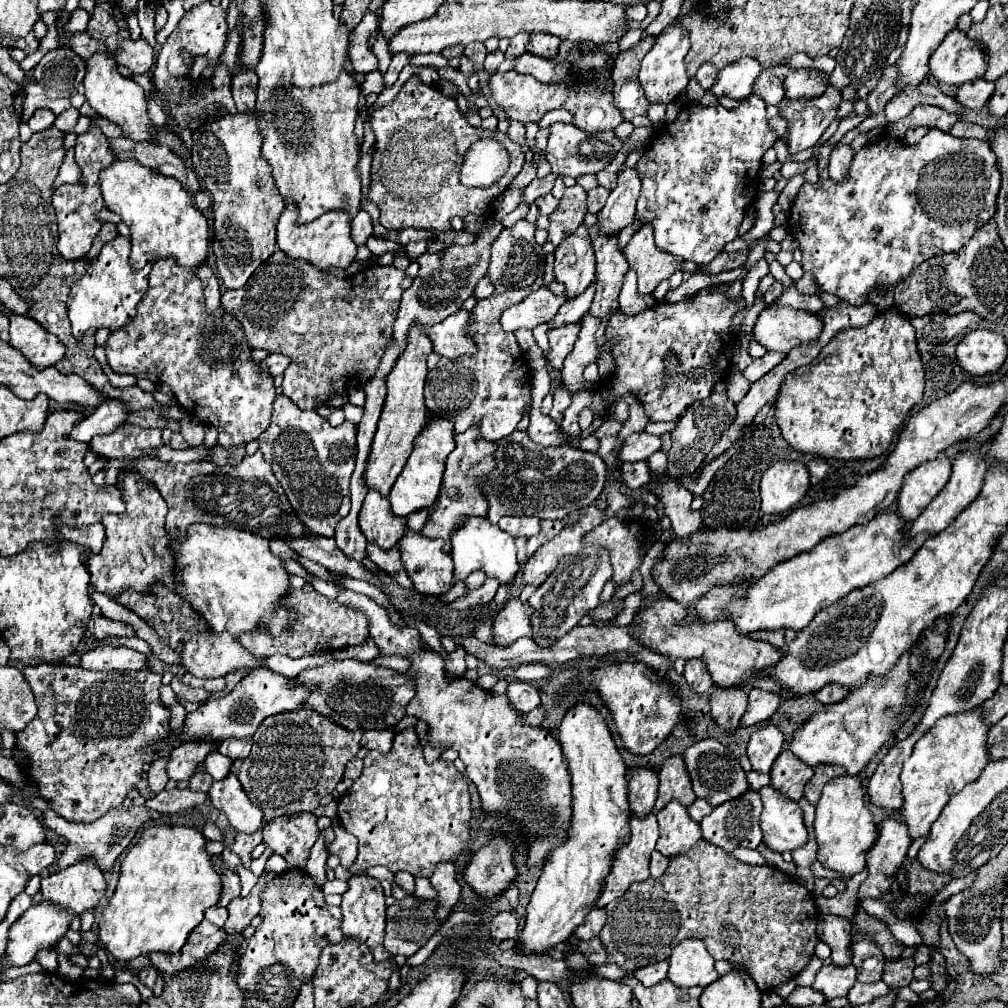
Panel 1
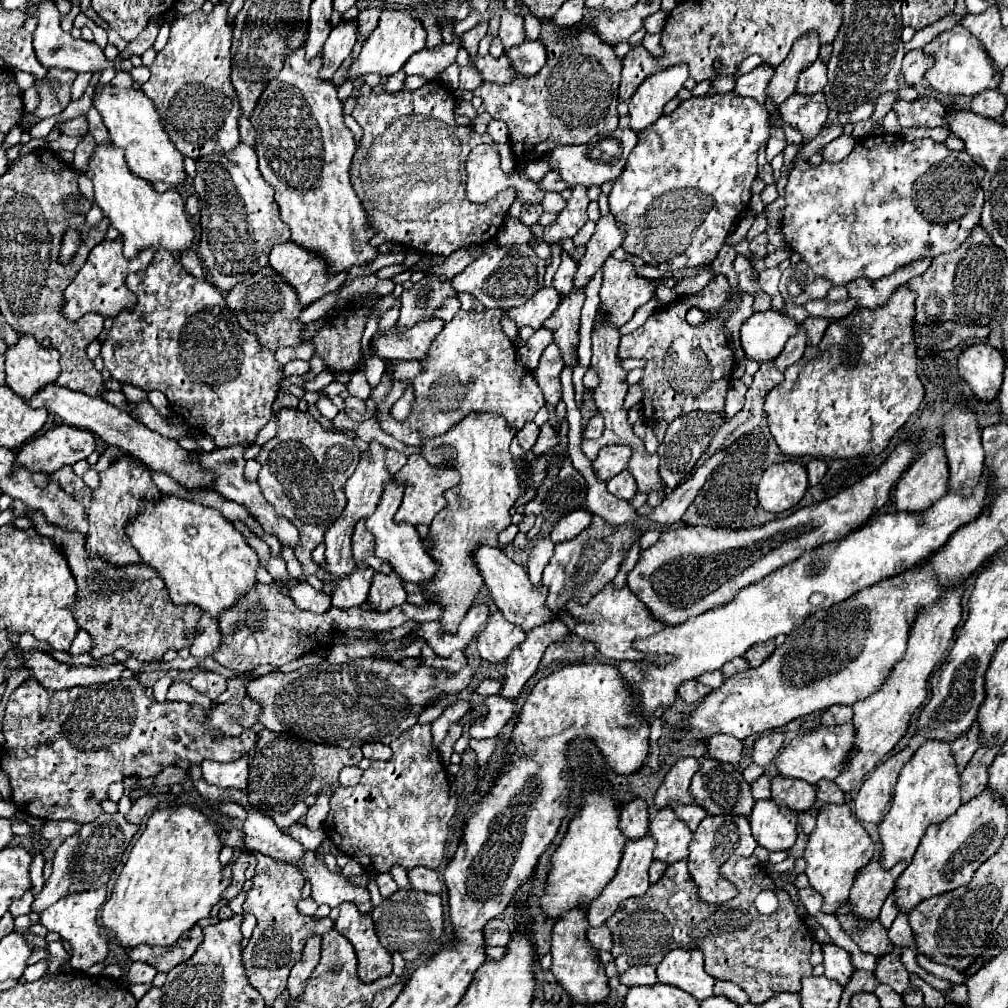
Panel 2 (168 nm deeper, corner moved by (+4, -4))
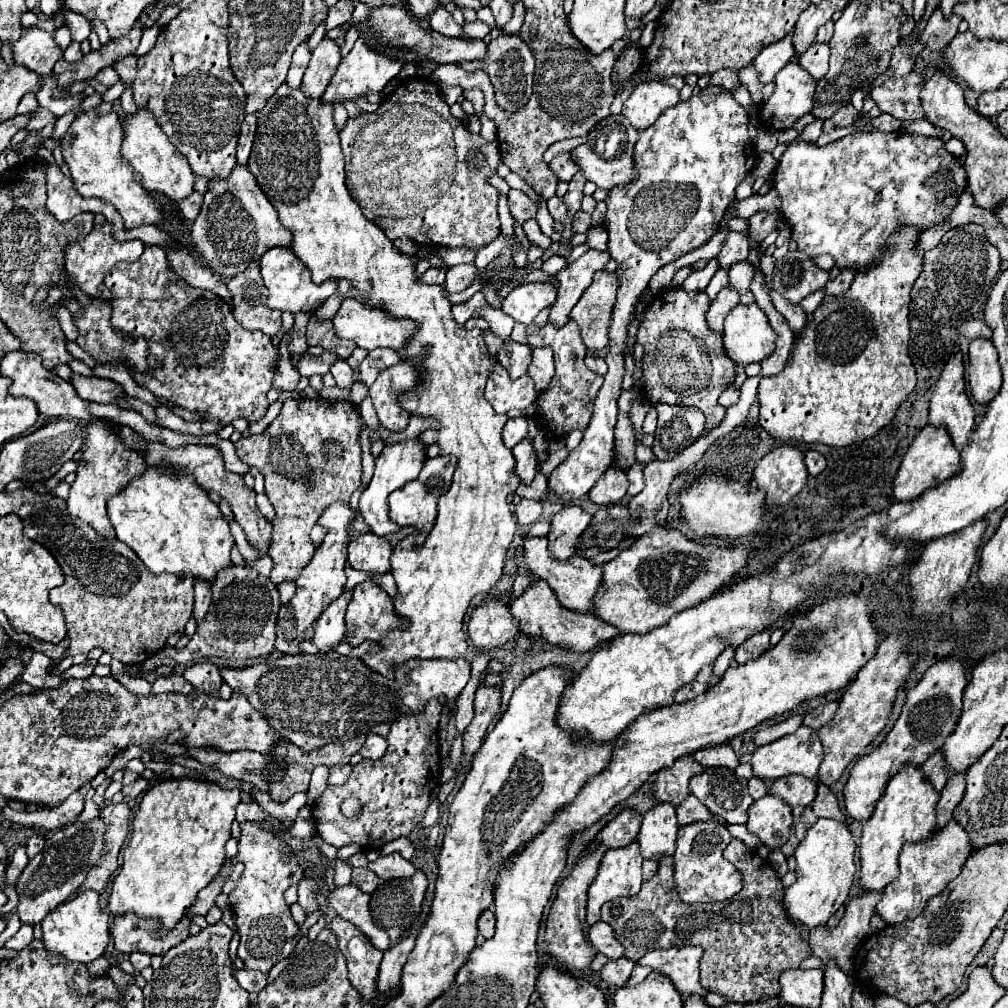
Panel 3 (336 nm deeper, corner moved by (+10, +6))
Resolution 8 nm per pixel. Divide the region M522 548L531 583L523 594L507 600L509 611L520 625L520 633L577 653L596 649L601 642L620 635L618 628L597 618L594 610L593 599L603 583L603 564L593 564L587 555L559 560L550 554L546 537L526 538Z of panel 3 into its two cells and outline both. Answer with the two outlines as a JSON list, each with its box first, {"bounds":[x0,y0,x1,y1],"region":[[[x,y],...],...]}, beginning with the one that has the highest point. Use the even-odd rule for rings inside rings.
[{"bounds":[522,537,603,615],"region":[[[546,537],[526,538],[522,548],[525,552],[523,560],[530,577],[534,580],[547,581],[561,606],[574,612],[596,615],[593,599],[603,583],[603,564],[593,564],[587,555],[584,557],[574,555],[568,560],[559,560],[550,554]]]},{"bounds":[507,579,620,652],"region":[[[531,579],[531,583],[513,600],[507,600],[509,611],[520,625],[520,633],[525,633],[530,637],[540,638],[555,645],[570,649],[574,652],[588,652],[596,649],[603,641],[612,641],[620,635],[620,630],[609,625],[604,620],[597,618],[591,613],[574,612],[561,606],[557,596],[550,589],[547,581]]]}]

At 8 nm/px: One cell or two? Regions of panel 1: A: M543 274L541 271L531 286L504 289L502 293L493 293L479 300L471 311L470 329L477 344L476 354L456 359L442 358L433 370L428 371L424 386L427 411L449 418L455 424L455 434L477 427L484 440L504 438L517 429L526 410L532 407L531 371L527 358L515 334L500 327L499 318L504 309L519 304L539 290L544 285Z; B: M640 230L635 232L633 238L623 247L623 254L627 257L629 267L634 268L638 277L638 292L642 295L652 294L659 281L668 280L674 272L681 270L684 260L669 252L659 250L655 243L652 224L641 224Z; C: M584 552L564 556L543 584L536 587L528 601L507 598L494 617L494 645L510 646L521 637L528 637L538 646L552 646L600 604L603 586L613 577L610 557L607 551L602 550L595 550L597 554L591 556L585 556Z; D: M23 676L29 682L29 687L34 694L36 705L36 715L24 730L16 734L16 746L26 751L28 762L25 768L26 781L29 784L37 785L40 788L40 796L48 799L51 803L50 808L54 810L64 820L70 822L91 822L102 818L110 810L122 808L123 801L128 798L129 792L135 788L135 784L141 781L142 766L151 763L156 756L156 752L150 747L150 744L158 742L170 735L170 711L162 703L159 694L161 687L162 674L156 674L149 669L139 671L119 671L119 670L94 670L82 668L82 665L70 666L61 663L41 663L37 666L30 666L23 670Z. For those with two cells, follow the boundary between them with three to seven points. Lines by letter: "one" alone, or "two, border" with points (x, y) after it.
A: one
B: one
C: two, border (528, 601), (533, 610), (530, 618), (532, 637)
D: one

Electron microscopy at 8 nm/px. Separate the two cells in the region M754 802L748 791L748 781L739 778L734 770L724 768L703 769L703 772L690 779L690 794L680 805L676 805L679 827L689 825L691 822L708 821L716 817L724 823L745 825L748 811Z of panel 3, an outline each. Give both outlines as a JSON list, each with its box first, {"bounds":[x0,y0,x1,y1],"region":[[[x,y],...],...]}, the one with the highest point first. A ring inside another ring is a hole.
[{"bounds":[690,769,754,825],"region":[[[703,769],[690,779],[690,793],[724,823],[745,825],[748,811],[754,802],[748,791],[748,781],[739,778],[734,770]]]},{"bounds":[676,793,714,827],"region":[[[693,793],[686,796],[680,805],[676,805],[677,820],[679,827],[689,825],[691,822],[708,821],[714,815],[710,814],[710,810],[706,809]]]}]

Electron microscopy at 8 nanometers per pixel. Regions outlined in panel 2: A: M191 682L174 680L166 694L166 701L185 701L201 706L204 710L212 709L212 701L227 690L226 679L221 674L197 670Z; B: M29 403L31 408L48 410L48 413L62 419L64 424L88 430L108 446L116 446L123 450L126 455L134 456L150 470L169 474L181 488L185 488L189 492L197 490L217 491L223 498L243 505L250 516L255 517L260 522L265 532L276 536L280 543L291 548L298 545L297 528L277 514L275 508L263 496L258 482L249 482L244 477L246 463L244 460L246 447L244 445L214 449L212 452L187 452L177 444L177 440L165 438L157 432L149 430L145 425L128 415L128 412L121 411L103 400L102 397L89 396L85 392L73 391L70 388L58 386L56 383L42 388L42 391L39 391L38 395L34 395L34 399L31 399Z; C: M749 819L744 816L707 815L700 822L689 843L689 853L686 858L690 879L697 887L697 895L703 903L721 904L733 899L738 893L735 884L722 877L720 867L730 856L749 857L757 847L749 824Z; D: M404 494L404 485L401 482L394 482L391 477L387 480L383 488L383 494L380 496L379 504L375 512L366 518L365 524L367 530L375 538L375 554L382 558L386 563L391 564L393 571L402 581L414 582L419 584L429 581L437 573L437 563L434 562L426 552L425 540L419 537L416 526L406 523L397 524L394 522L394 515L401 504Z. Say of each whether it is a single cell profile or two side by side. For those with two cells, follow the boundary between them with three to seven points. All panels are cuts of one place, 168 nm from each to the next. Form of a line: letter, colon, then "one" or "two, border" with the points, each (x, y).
A: two, border (187, 683), (200, 693), (212, 700)
B: two, border (194, 453), (206, 468), (211, 469), (216, 474), (216, 481), (213, 484), (214, 489)
C: one
D: one

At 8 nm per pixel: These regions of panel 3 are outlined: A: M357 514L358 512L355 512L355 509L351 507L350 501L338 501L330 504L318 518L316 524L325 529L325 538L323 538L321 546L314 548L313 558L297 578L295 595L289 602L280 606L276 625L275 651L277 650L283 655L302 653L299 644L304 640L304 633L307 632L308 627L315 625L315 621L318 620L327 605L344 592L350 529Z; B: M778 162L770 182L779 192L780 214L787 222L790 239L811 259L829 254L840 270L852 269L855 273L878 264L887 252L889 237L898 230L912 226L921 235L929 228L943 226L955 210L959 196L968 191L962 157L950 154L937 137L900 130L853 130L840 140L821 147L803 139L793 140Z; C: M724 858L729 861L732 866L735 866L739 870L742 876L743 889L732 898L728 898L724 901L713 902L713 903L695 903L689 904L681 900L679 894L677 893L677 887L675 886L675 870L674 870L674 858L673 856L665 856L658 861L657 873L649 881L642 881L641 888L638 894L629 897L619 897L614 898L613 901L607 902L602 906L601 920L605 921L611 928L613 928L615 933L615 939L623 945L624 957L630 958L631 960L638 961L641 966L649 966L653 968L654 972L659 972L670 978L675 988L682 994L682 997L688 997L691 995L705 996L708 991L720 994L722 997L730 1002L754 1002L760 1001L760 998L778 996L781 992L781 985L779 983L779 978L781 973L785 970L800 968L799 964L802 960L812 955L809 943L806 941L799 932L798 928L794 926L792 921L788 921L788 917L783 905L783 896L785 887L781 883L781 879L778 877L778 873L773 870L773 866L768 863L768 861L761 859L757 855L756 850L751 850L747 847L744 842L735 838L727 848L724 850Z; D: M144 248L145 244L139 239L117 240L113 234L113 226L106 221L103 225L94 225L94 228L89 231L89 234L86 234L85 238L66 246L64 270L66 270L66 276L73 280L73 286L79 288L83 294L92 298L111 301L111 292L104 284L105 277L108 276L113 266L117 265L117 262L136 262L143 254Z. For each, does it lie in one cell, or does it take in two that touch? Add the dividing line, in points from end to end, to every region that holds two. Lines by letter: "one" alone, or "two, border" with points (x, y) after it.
A: one
B: one
C: two, border (638, 961), (652, 949), (696, 944), (703, 950), (699, 959), (700, 983), (708, 990)
D: one

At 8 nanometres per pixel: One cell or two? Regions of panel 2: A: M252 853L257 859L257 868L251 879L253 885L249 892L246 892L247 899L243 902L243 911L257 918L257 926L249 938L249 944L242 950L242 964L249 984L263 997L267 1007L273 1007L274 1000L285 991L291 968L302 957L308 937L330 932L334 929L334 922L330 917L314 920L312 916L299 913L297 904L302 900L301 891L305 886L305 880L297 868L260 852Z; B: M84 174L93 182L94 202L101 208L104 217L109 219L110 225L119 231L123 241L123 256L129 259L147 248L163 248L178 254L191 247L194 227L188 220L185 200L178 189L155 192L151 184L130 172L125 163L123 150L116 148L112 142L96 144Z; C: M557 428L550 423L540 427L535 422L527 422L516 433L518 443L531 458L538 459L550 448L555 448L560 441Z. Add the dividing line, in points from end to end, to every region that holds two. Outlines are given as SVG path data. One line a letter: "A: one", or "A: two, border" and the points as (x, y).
A: one
B: one
C: two, border (540, 427), (536, 440), (529, 453)

